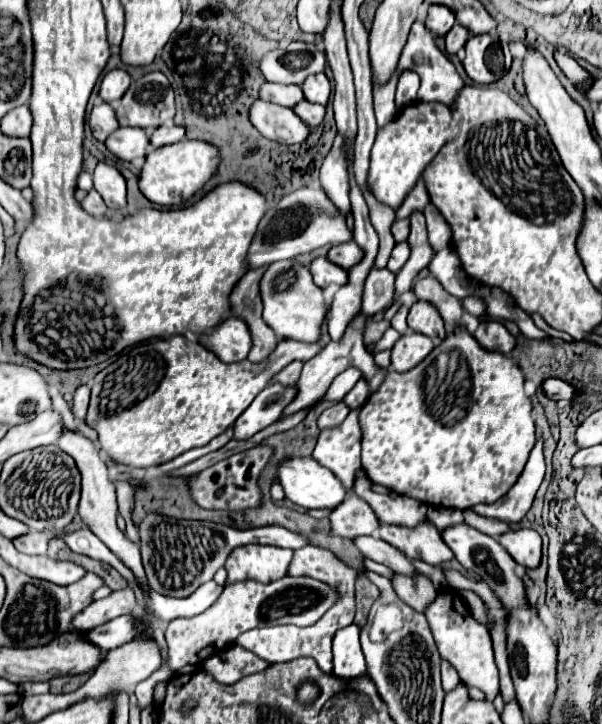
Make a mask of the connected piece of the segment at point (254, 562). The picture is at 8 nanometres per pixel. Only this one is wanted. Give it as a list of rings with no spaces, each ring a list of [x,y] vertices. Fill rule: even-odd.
[[[248,544],[242,548],[236,548],[228,560],[228,584],[234,580],[262,580],[272,582],[282,576],[286,576],[288,564],[292,560],[292,550],[274,548],[274,546],[260,546],[260,544]]]

